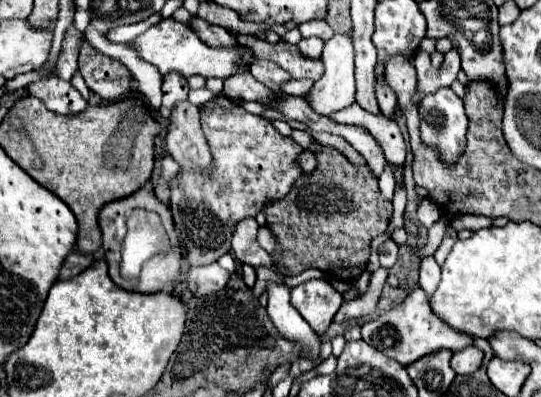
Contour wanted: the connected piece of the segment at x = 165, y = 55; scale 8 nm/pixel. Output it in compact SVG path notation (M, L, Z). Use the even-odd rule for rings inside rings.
M172 18L162 20L162 22L154 24L152 28L148 28L142 36L138 36L134 40L134 46L140 50L140 54L146 62L154 64L160 70L160 74L180 72L186 78L190 78L194 74L200 74L204 78L222 78L222 80L226 80L234 74L248 72L252 62L256 60L254 54L250 50L246 50L244 46L240 46L240 44L236 48L208 46L186 24L180 24Z

